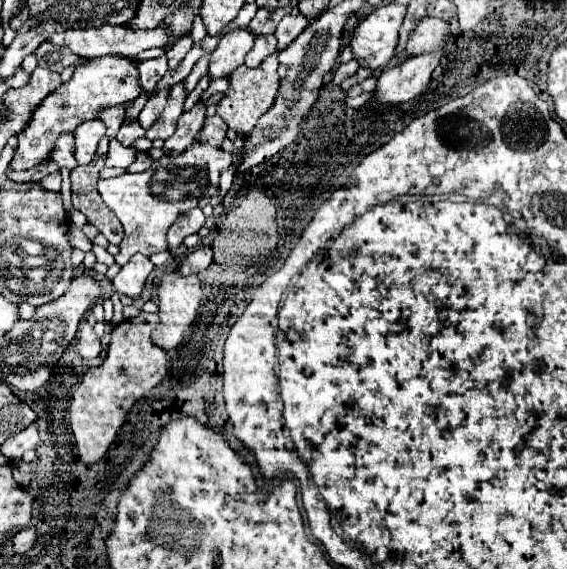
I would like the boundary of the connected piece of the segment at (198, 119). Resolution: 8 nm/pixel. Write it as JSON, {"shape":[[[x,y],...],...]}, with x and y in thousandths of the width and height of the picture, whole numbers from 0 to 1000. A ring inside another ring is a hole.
{"shape":[[[351,178],[337,195],[330,195],[330,199],[319,202],[305,244],[291,248],[291,258],[287,258],[291,272],[312,272],[312,269],[326,265],[344,248],[344,237],[358,223],[362,195],[365,195],[365,188],[358,185],[358,178]]]}

